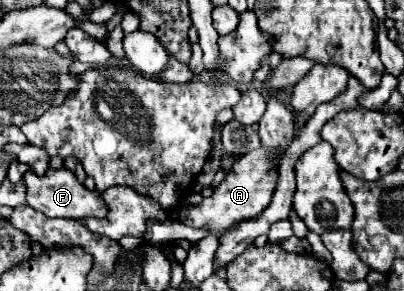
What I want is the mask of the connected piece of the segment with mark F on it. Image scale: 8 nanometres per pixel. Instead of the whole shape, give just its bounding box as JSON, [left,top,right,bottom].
[23,168,107,218]

